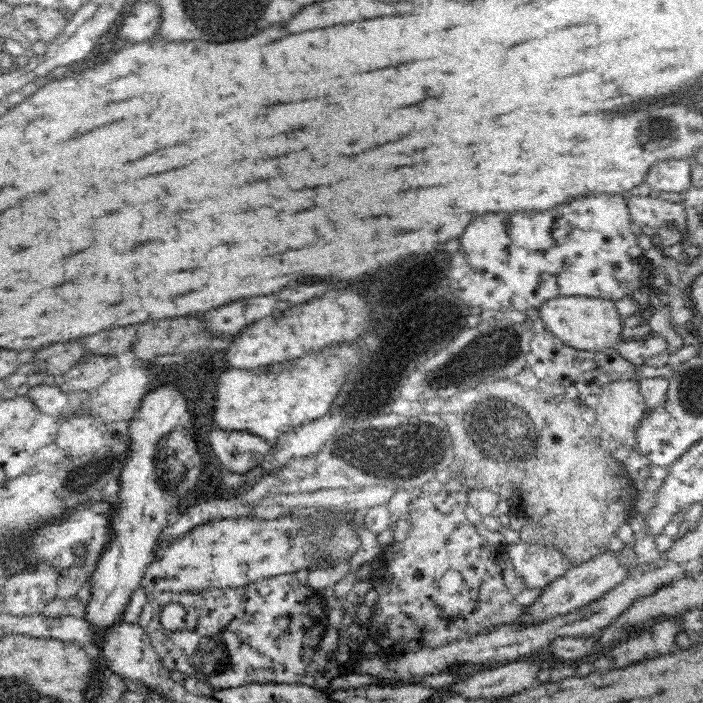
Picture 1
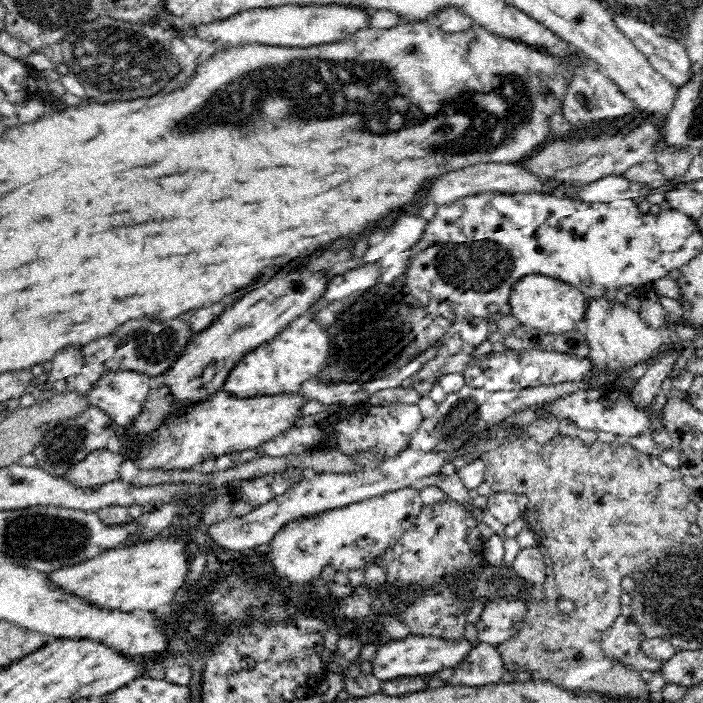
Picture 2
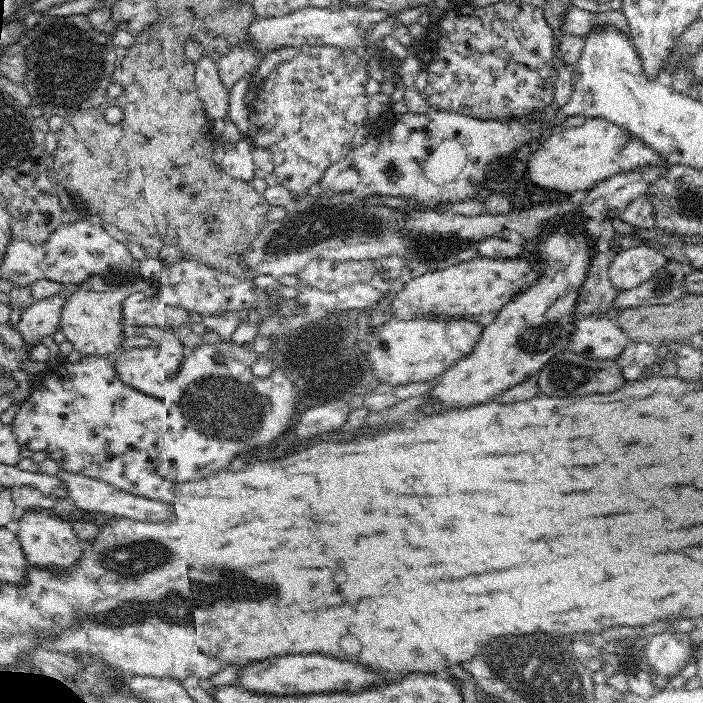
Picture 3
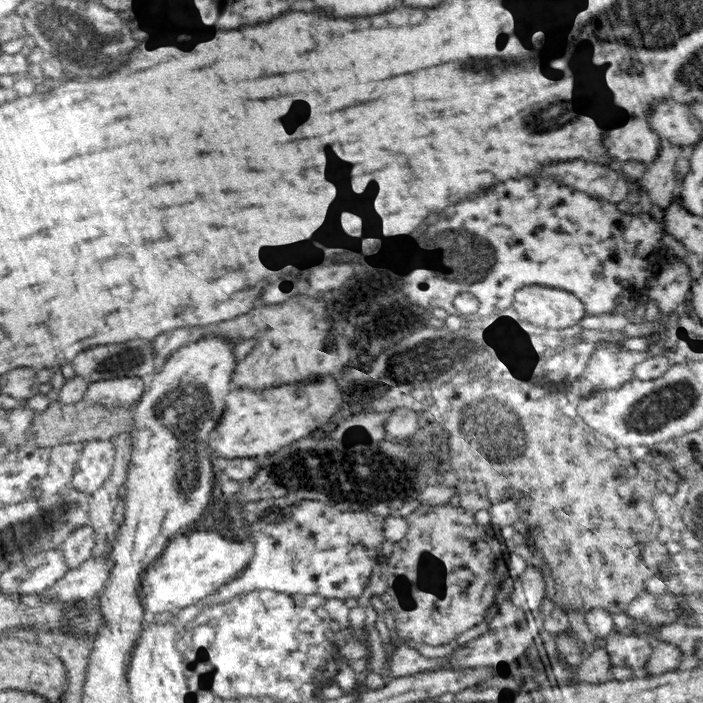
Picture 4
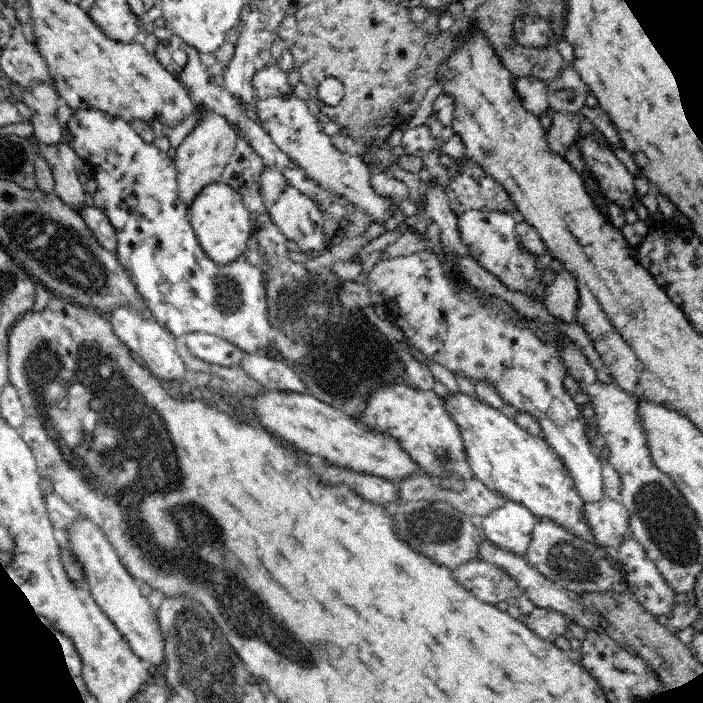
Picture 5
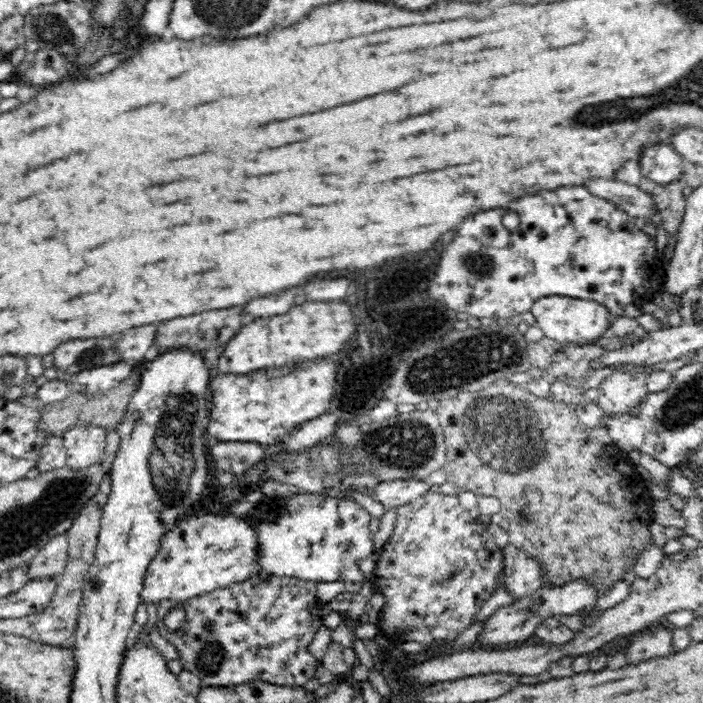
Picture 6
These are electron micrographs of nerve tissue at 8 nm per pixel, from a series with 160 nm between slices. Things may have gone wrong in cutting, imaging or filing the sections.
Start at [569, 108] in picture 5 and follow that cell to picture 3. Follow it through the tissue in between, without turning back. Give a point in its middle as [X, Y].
[267, 2]

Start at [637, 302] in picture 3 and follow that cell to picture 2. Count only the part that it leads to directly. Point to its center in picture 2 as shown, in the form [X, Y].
[67, 443]

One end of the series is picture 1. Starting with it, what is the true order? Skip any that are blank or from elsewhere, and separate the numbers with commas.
1, 6, 4, 3, 2, 5

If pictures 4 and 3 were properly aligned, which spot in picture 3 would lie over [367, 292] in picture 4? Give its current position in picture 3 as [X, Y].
[315, 388]

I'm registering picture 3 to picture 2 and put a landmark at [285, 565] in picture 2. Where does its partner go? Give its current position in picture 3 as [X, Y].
[458, 138]

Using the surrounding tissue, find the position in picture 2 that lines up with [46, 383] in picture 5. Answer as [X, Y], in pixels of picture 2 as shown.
[468, 74]

